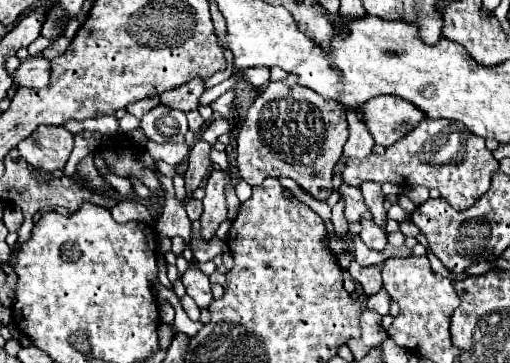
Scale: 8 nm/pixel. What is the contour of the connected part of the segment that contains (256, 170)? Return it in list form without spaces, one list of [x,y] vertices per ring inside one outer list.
[[[290,73],[286,79],[270,83],[250,105],[238,135],[238,171],[248,185],[260,185],[266,177],[292,177],[314,199],[326,201],[332,193],[332,169],[346,139],[344,105],[298,85],[298,79]]]

